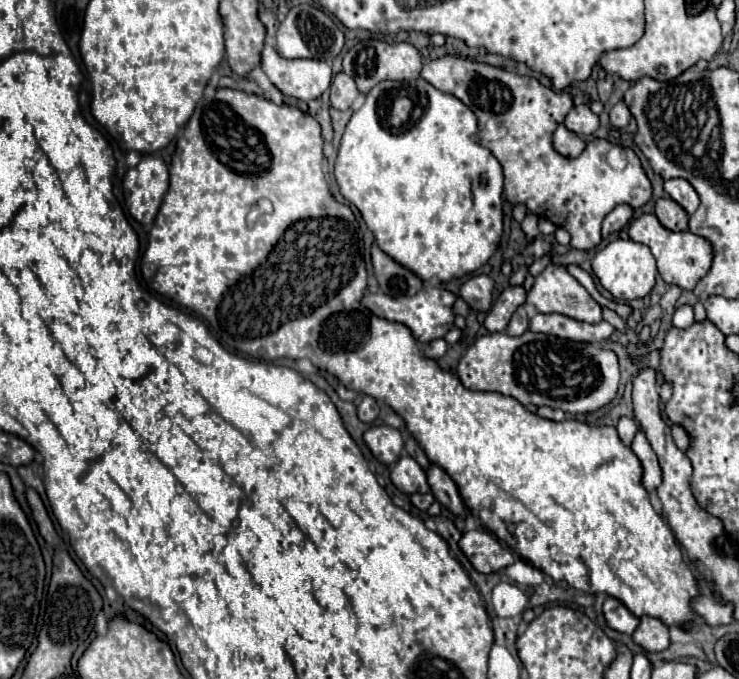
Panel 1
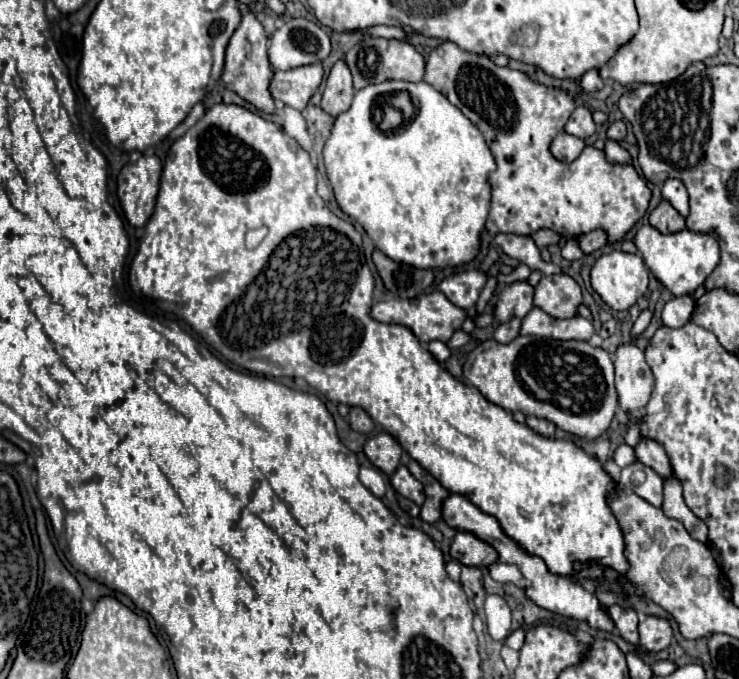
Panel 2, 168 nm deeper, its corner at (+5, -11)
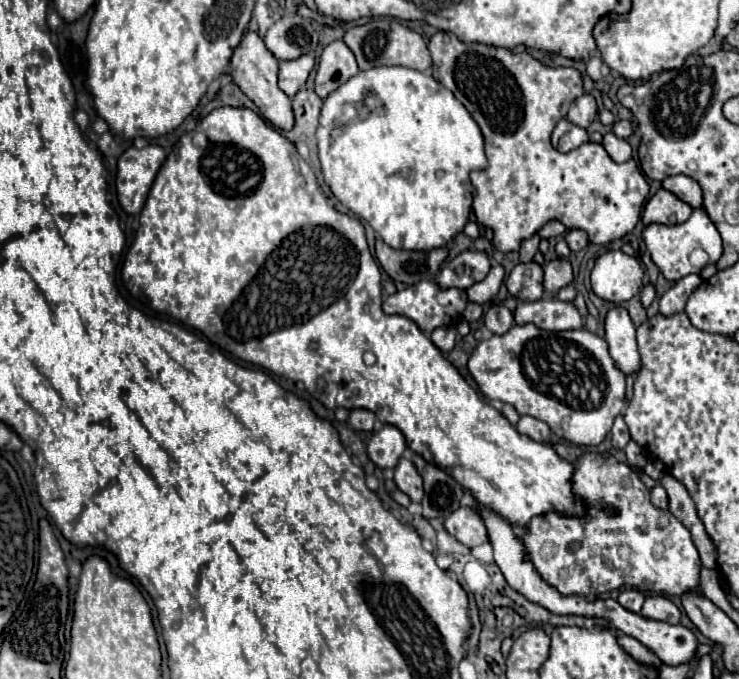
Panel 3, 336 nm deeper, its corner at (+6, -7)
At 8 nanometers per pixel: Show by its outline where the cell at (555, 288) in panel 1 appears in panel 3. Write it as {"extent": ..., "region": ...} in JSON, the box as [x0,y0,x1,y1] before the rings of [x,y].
{"extent":[543,258,573,296],"region":[[[557,258],[549,264],[543,266],[543,288],[545,292],[549,292],[551,296],[557,296],[557,292],[569,284],[573,284],[573,272],[571,272],[571,264],[569,260]]]}

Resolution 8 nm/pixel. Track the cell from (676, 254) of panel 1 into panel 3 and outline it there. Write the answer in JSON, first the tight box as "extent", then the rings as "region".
{"extent":[643,208,721,282],"region":[[[703,208],[693,210],[689,220],[683,222],[683,224],[677,224],[677,226],[665,226],[665,224],[649,224],[649,226],[645,226],[643,242],[647,246],[647,252],[649,252],[651,260],[657,264],[661,274],[671,282],[677,282],[677,280],[685,278],[687,274],[699,272],[689,262],[689,254],[695,248],[703,248],[709,254],[709,264],[715,264],[721,258],[721,236],[719,236],[715,224],[711,222],[711,218],[707,216],[707,212],[703,212]]]}

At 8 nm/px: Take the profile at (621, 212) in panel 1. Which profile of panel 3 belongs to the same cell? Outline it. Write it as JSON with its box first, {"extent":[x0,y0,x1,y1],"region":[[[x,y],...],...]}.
{"extent":[565,228,589,252],"region":[[[575,228],[575,230],[567,230],[565,232],[565,242],[569,244],[569,248],[573,250],[573,252],[579,252],[579,250],[583,250],[587,244],[589,244],[589,236],[587,236],[587,232],[585,230],[579,230],[579,228]]]}

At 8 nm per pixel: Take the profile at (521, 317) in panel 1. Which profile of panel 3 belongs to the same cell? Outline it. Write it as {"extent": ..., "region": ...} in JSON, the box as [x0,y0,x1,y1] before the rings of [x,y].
{"extent":[485,306,513,334],"region":[[[491,306],[489,312],[485,314],[485,326],[493,334],[505,334],[513,326],[513,312],[507,310],[505,306]]]}

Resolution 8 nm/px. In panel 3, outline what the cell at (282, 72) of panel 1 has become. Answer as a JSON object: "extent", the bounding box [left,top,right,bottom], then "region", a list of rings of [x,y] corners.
{"extent":[279,56,315,98],"region":[[[301,56],[299,60],[281,62],[281,68],[279,68],[279,88],[289,98],[293,98],[305,86],[313,66],[315,66],[315,60],[311,56]]]}

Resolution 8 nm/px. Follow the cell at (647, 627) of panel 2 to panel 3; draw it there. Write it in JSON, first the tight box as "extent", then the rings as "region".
{"extent":[641,596,681,624],"region":[[[649,596],[643,604],[641,614],[643,618],[667,622],[667,624],[679,624],[679,616],[681,616],[679,608],[665,596]]]}

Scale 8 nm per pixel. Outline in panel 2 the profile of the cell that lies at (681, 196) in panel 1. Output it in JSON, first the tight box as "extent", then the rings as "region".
{"extent":[662,180,690,216],"region":[[[666,180],[664,186],[662,186],[662,196],[664,196],[664,200],[668,200],[682,216],[688,216],[690,200],[688,200],[688,192],[686,192],[684,184],[680,184],[680,180]]]}

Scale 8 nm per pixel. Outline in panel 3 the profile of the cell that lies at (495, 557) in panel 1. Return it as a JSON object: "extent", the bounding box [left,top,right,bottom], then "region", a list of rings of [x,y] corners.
{"extent":[445,508,489,548],"region":[[[459,508],[445,520],[445,530],[463,546],[473,548],[489,542],[485,524],[473,508]]]}

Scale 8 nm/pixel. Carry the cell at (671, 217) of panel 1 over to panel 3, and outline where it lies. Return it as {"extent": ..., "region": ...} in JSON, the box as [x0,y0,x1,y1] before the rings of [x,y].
{"extent":[643,190,691,224],"region":[[[659,190],[647,204],[643,210],[643,222],[645,224],[683,224],[691,214],[691,208],[681,202],[675,194],[667,192],[667,190]]]}

